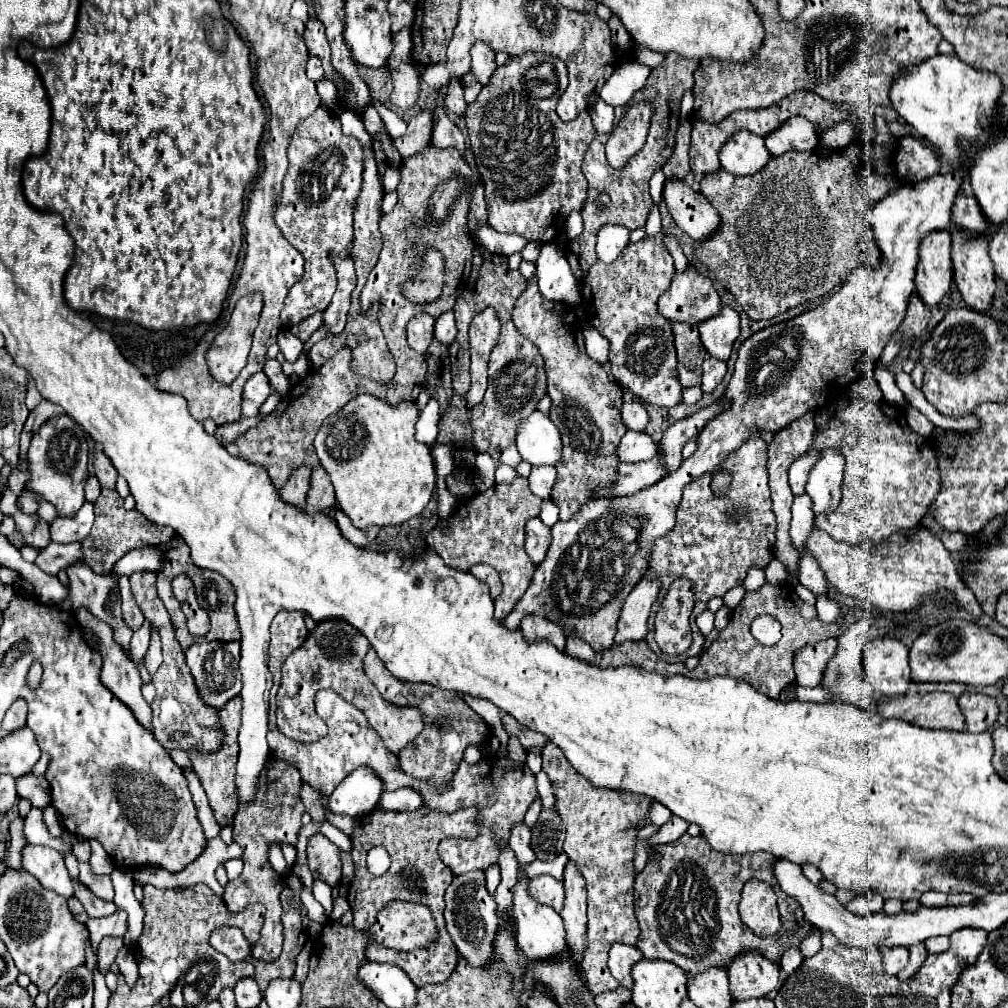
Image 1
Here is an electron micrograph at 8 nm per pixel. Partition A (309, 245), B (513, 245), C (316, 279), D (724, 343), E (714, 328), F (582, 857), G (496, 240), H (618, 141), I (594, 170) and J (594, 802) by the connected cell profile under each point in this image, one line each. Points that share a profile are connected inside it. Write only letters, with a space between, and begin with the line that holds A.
A C
B G
D E
F J
H
I

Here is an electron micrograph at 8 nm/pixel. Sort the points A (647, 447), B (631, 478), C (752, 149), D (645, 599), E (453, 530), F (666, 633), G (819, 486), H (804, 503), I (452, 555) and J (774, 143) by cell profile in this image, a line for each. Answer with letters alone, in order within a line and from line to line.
A
B
C
D
E I
F
G
H
J

